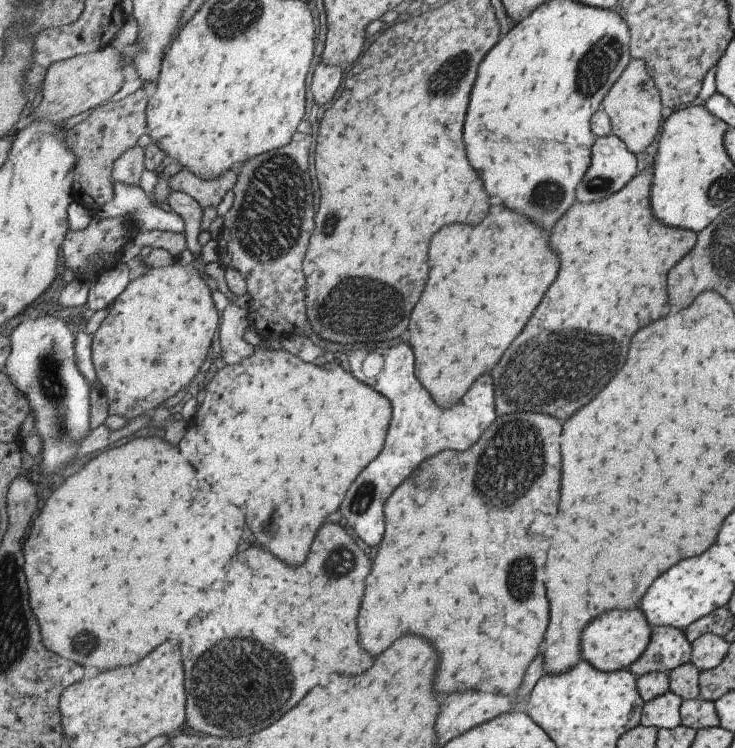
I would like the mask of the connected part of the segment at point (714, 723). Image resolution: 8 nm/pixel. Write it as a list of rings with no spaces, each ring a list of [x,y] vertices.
[[[699,697],[693,700],[681,700],[681,704],[679,704],[679,720],[681,725],[693,730],[717,727],[719,724],[713,702]]]

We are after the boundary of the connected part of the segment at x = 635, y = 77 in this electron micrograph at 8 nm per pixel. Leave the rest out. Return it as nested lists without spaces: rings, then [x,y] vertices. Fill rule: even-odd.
[[[630,59],[619,78],[601,99],[600,107],[609,118],[611,134],[620,137],[629,152],[634,155],[643,154],[647,146],[652,146],[651,142],[659,130],[662,106],[659,92],[657,92],[653,80],[645,72],[643,60]]]

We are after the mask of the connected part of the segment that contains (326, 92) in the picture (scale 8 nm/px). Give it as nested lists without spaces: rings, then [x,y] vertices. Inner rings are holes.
[[[319,63],[311,74],[311,97],[317,104],[331,102],[343,84],[343,67]]]

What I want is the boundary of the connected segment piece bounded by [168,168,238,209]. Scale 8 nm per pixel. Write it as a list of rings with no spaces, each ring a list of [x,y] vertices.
[[[183,168],[179,173],[171,176],[168,182],[172,192],[186,192],[193,196],[203,208],[213,206],[219,209],[227,193],[234,190],[237,178],[238,175],[229,170],[217,178],[205,180],[204,177]]]

